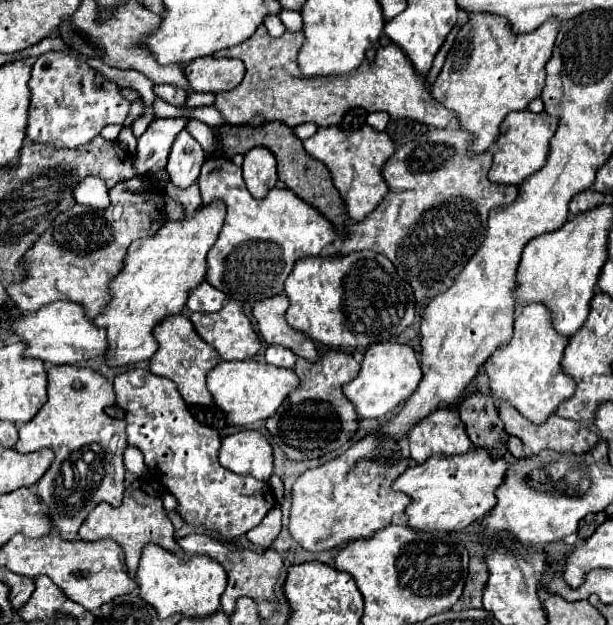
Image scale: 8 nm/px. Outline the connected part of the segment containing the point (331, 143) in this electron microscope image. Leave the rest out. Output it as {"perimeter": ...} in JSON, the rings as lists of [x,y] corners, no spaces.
{"perimeter":[[[364,125],[358,131],[342,131],[340,127],[318,129],[314,137],[304,141],[304,149],[318,161],[326,163],[326,167],[336,177],[336,185],[344,185],[340,195],[346,201],[348,215],[352,221],[366,219],[386,197],[388,185],[382,177],[382,165],[388,161],[390,155],[396,151],[396,143],[386,131],[376,131],[370,125]]]}

